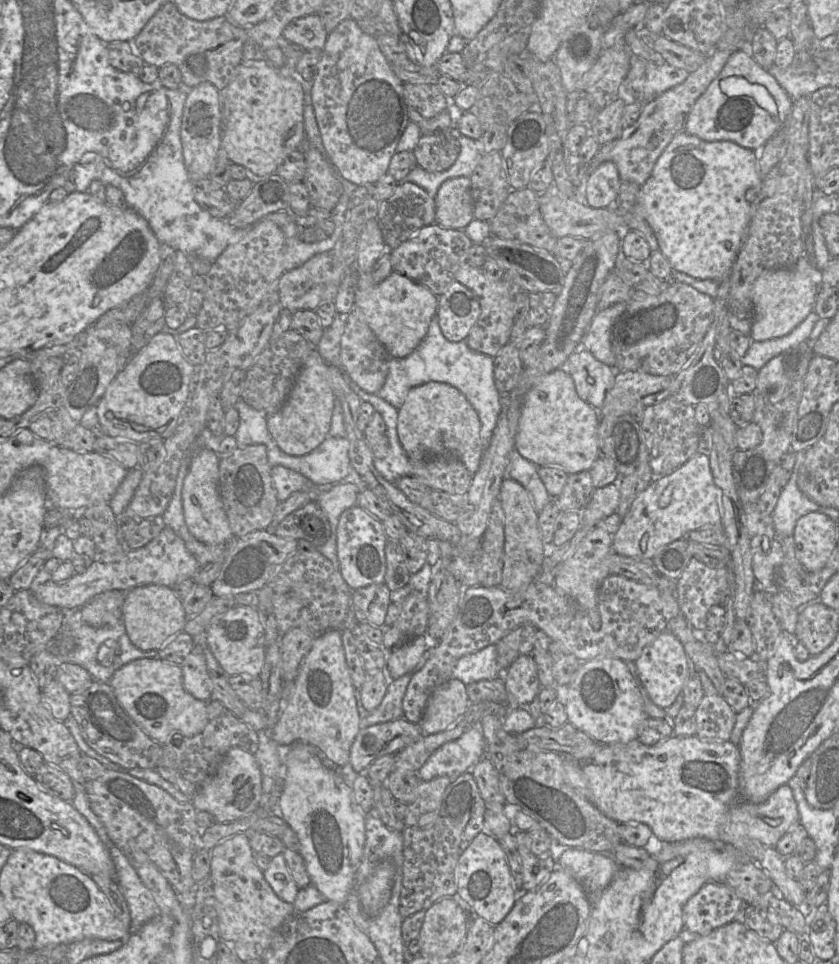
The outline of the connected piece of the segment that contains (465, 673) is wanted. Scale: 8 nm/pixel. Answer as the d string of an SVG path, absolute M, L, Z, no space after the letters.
M496 645L487 647L461 657L452 672L465 685L482 680L495 680L499 676Z

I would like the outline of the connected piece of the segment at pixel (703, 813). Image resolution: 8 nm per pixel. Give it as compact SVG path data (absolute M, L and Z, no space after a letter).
M672 735L667 739L653 746L642 744L638 739L626 744L597 744L594 753L586 758L579 759L579 767L588 778L588 789L577 789L591 801L600 812L617 823L644 823L652 830L655 838L661 843L679 843L695 838L702 838L712 841L721 841L727 846L740 846L746 842L759 842L766 847L774 847L779 839L792 827L799 823L799 813L793 793L788 784L780 786L762 803L751 803L744 799L739 790L739 768L740 751L739 747L728 741L701 740L696 735L689 737L678 737Z

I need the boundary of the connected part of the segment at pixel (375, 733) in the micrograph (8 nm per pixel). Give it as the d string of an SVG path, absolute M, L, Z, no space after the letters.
M403 717L361 728L351 748L349 764L357 773L364 773L377 758L396 754L422 736L418 724Z

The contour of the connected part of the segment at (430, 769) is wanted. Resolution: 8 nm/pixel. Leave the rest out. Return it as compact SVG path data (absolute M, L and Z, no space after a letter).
M480 723L470 726L458 739L440 746L417 771L420 781L429 781L438 776L448 776L451 782L463 773L471 773L475 765L486 755L486 741Z

